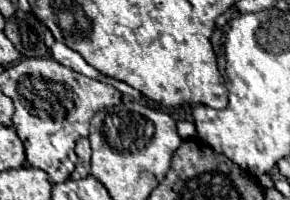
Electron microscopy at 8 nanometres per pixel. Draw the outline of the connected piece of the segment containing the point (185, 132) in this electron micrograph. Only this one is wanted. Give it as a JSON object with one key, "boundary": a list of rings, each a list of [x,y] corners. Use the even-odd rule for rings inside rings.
{"boundary":[[[182,120],[176,122],[177,131],[183,140],[197,137],[195,126],[192,122]]]}

